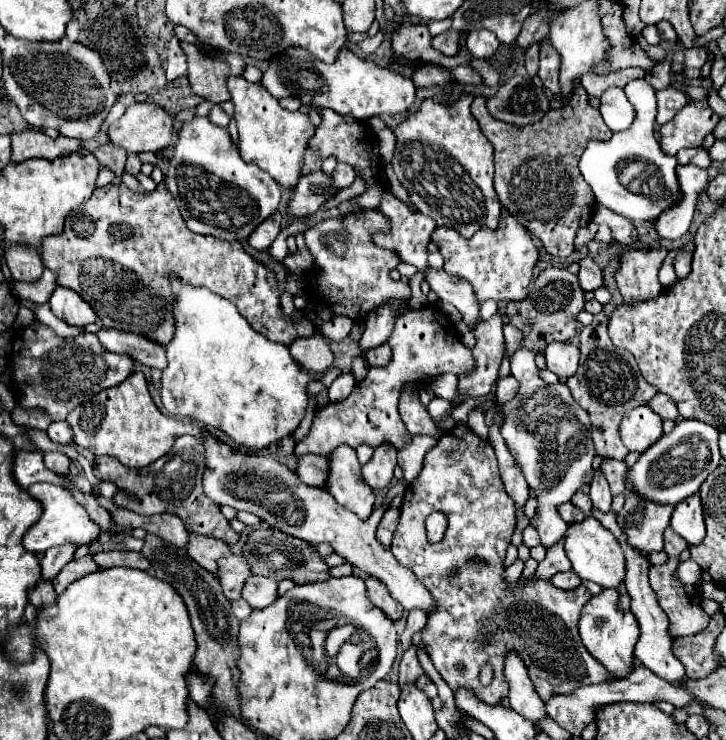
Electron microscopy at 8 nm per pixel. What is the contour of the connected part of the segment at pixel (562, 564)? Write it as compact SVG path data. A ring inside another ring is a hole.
M563 540L559 542L559 546L553 546L553 550L547 550L547 556L545 556L543 562L539 562L539 568L533 574L533 578L551 580L551 576L557 574L557 572L561 572L561 570L563 572L571 570L571 562L567 560L565 550L563 550Z

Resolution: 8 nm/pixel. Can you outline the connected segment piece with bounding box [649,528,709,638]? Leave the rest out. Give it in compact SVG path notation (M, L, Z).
M671 528L665 530L665 552L669 554L667 564L663 564L663 566L651 566L651 570L649 570L649 584L651 584L651 588L657 594L659 606L663 608L663 612L669 618L669 634L673 638L697 634L697 632L705 630L705 626L709 622L709 616L701 608L701 598L695 594L695 586L683 586L681 582L675 580L677 556L681 554L681 538Z

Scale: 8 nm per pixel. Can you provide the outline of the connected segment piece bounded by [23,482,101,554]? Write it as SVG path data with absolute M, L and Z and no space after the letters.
M41 482L41 484L29 486L27 494L33 496L43 506L41 518L23 536L23 546L29 552L41 554L51 546L61 546L61 544L79 544L81 546L81 544L87 544L87 542L91 542L93 538L97 538L101 534L99 526L89 520L85 508L73 498L73 494L67 488Z

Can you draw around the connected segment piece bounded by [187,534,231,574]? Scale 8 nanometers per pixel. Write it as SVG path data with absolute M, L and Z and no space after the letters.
M191 534L189 536L189 546L187 546L187 554L205 570L209 572L217 572L217 558L221 556L229 556L231 550L225 542L217 542L215 538L205 538L205 536L197 536Z

